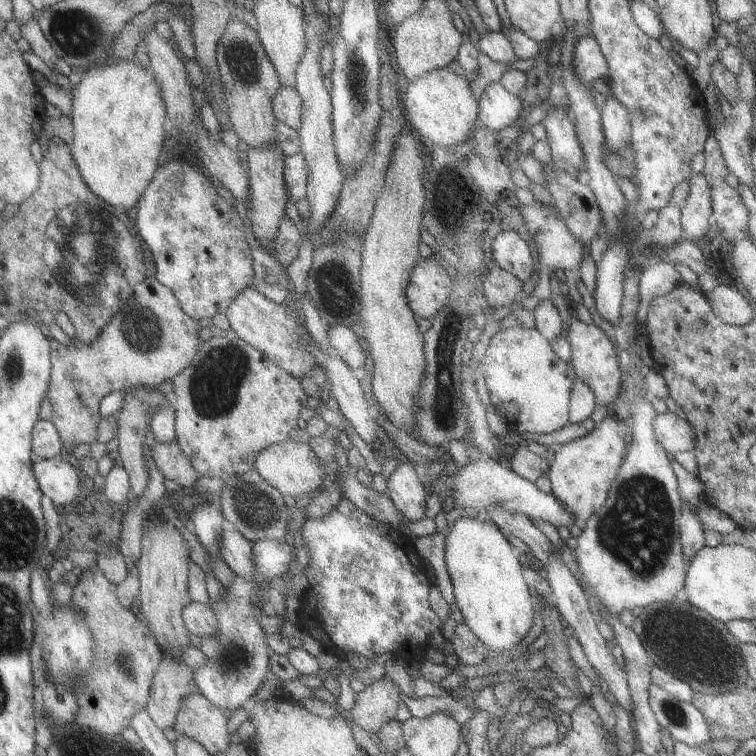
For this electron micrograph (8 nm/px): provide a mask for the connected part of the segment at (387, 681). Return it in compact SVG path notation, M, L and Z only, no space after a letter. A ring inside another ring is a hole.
M386 675L356 694L355 706L349 719L369 733L378 733L385 724L396 718L403 702L402 689Z

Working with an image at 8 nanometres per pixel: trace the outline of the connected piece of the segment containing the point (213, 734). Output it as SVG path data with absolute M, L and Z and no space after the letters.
M194 693L183 700L175 730L179 735L191 736L212 754L226 753L232 746L230 718L204 693Z

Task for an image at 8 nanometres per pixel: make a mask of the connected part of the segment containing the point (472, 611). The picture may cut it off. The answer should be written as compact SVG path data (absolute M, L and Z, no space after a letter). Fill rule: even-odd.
M475 513L469 518L458 518L445 530L445 563L454 586L455 602L468 628L486 645L487 650L510 653L527 637L536 614L537 603L530 595L522 577L522 566L517 550L506 540L498 526L479 519Z

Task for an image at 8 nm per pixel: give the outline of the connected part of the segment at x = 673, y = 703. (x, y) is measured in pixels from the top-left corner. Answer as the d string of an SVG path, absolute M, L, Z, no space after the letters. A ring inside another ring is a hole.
M654 683L648 687L649 703L658 724L669 731L674 741L680 741L693 747L702 746L710 740L709 730L704 715L692 704L685 703Z

